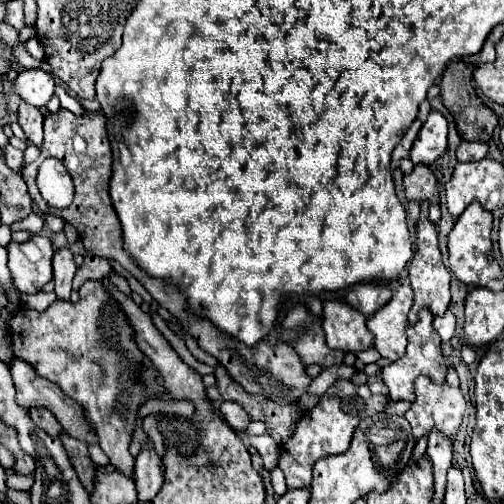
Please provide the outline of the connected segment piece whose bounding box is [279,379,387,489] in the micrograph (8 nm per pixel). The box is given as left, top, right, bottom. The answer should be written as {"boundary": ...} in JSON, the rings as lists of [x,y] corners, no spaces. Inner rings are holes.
{"boundary":[[[339,379],[335,381],[325,395],[321,395],[321,401],[307,411],[301,421],[295,427],[293,437],[289,443],[281,445],[281,457],[279,457],[279,469],[285,473],[287,487],[289,489],[299,489],[299,487],[309,487],[313,479],[313,465],[321,457],[329,455],[339,455],[349,449],[351,437],[355,427],[363,417],[371,417],[375,413],[385,411],[387,407],[387,397],[385,395],[373,395],[367,385],[353,385],[351,381]]]}

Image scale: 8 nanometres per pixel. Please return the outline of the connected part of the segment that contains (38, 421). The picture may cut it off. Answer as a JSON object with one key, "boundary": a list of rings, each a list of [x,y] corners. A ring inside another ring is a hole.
{"boundary":[[[33,407],[33,409],[29,411],[29,415],[31,415],[33,423],[35,423],[39,429],[43,429],[47,435],[51,435],[51,437],[59,437],[59,435],[61,435],[63,429],[59,427],[59,421],[55,419],[55,415],[51,415],[49,411],[43,411],[43,409]]]}

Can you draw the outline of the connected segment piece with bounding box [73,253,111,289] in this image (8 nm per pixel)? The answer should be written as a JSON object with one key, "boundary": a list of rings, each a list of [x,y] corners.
{"boundary":[[[85,253],[83,259],[85,259],[83,265],[75,273],[73,289],[79,289],[87,279],[101,279],[101,277],[105,277],[105,275],[111,273],[111,265],[109,265],[107,259],[91,255],[91,253]]]}

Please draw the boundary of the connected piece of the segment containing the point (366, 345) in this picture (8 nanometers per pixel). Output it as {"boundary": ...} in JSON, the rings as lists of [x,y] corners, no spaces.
{"boundary":[[[325,301],[323,331],[327,345],[343,353],[359,353],[373,347],[373,335],[365,327],[367,317],[343,301]]]}

